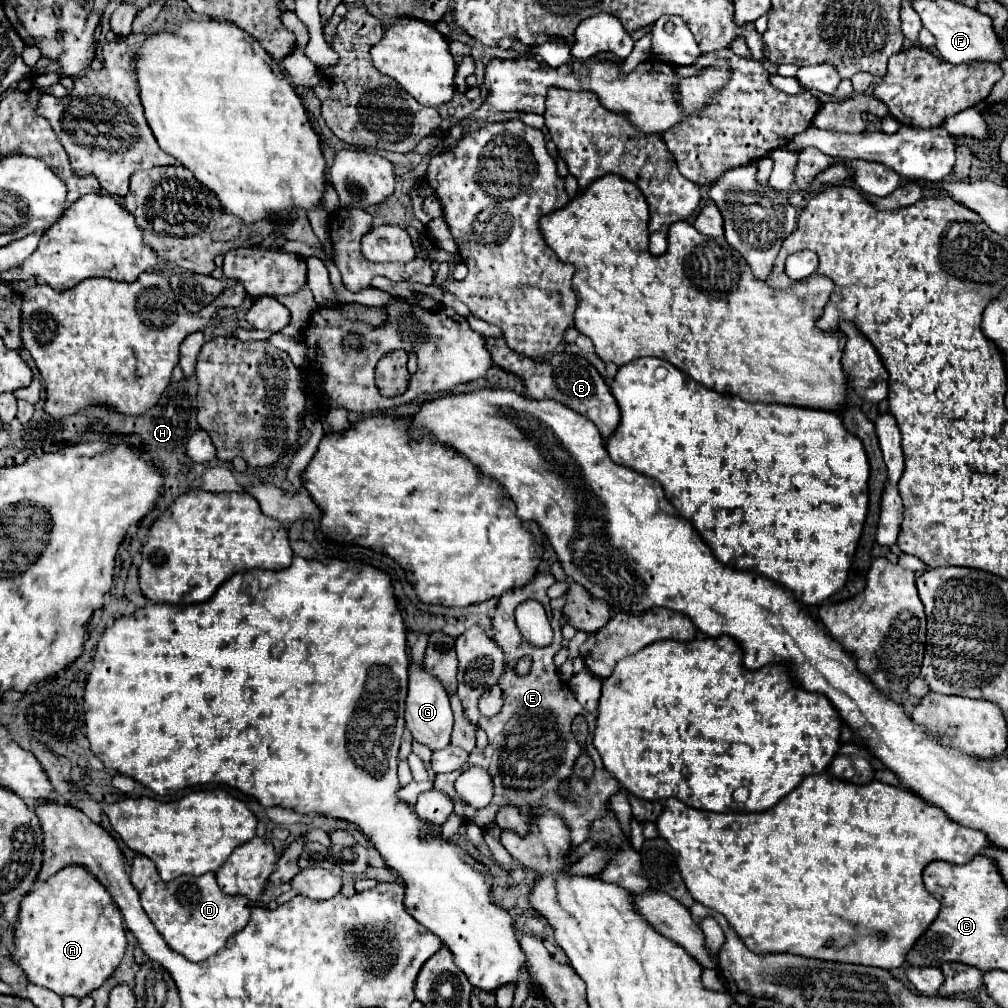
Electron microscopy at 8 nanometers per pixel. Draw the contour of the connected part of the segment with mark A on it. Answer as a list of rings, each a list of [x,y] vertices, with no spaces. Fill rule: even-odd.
[[[66,865],[44,883],[34,887],[20,903],[20,921],[14,931],[16,951],[12,959],[24,969],[28,981],[48,987],[54,993],[84,997],[98,989],[120,965],[126,949],[124,917],[114,903],[110,891],[82,865]]]

